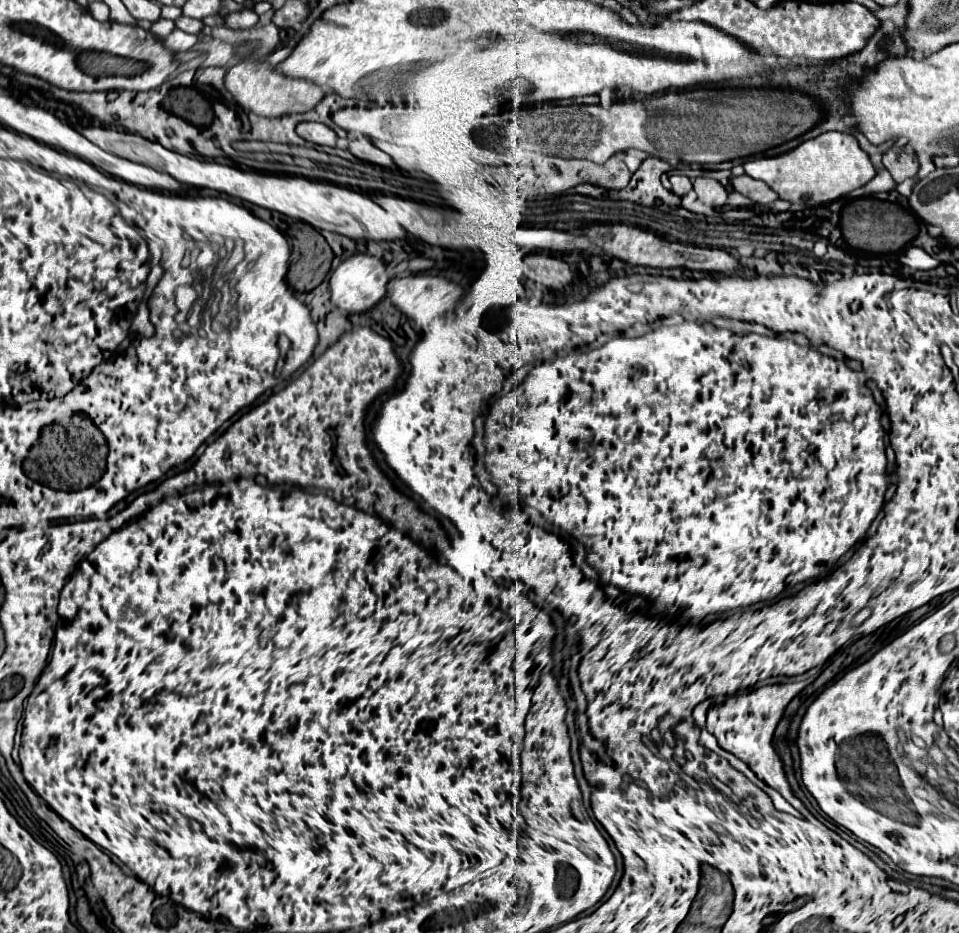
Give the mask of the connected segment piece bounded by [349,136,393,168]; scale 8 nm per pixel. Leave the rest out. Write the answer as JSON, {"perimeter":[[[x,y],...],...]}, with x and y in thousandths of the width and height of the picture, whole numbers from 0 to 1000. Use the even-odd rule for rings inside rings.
{"perimeter":[[[370,148],[364,152],[364,163],[379,171],[379,174],[387,174],[387,176],[393,176],[393,178],[399,178],[399,180],[410,180],[410,171],[406,169],[406,165],[401,165],[399,161],[395,161],[385,148]]]}

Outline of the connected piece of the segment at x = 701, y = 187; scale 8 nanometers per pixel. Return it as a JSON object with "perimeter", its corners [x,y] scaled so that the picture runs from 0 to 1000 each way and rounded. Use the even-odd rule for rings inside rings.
{"perimeter":[[[729,189],[729,191],[723,193],[723,202],[725,202],[725,206],[727,206],[727,212],[729,212],[733,219],[737,219],[737,221],[752,223],[752,221],[756,219],[756,214],[758,214],[756,202],[754,202],[748,193],[743,193],[743,191],[733,191],[733,189]]]}

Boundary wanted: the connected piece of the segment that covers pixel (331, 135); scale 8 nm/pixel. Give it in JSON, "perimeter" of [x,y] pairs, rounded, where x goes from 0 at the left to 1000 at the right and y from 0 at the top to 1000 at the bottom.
{"perimeter":[[[314,131],[310,135],[310,144],[320,152],[345,156],[345,159],[349,159],[349,152],[351,152],[349,139],[343,137],[341,133],[333,133],[333,131]]]}

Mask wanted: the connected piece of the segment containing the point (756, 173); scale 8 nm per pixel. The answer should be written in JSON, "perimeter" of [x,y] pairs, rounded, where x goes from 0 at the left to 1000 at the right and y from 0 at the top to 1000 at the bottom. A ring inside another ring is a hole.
{"perimeter":[[[860,141],[848,150],[833,154],[829,161],[806,169],[783,169],[775,176],[777,186],[802,197],[814,214],[825,217],[825,226],[831,227],[844,221],[864,221],[877,210],[902,199],[914,186],[904,163],[898,161],[889,144]]]}

